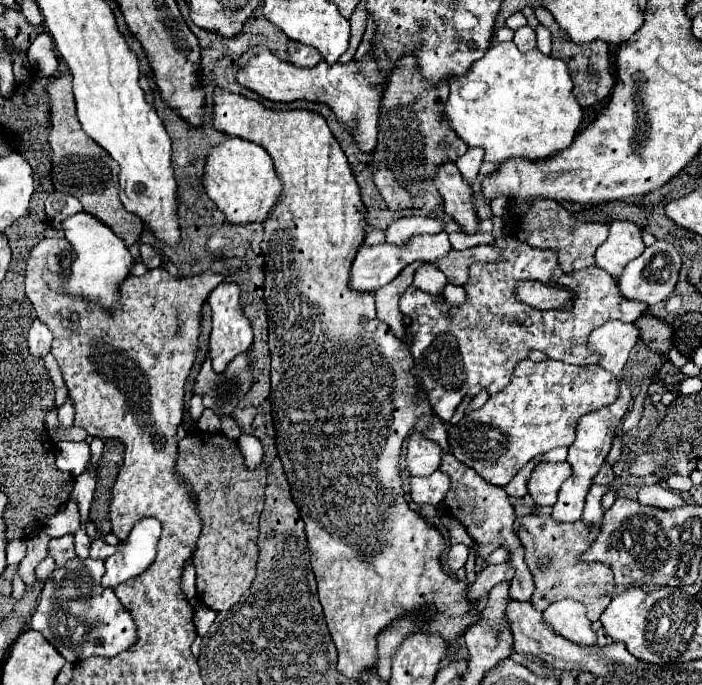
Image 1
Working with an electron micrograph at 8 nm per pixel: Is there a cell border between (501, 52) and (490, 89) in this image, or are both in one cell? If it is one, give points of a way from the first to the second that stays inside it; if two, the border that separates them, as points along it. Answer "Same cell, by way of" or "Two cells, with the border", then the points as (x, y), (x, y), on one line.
Same cell, by way of (504, 80)

